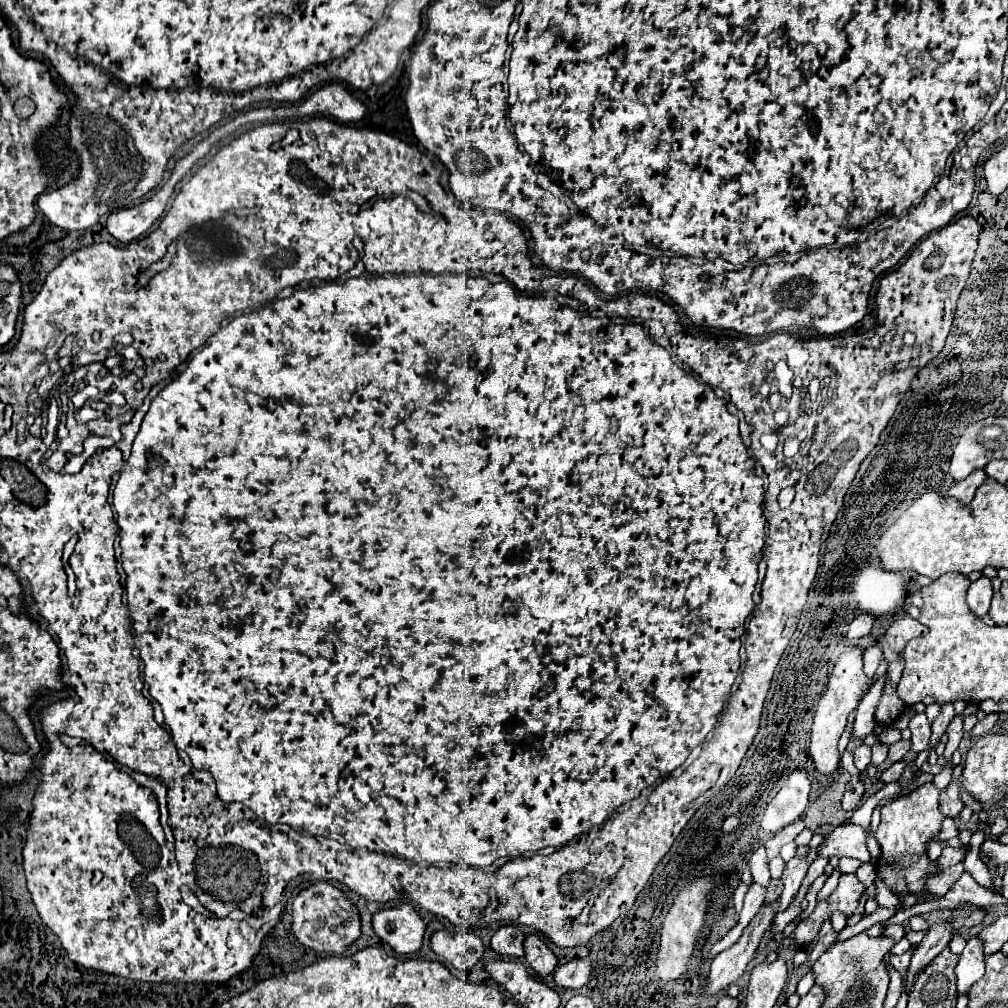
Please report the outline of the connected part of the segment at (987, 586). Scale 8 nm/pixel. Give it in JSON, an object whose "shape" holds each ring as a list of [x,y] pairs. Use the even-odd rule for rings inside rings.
{"shape":[[[983,576],[971,583],[966,593],[966,601],[971,611],[982,619],[989,611],[992,596],[991,580]]]}

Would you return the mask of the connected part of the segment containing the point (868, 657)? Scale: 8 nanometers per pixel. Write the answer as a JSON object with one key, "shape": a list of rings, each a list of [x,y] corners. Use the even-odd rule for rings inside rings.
{"shape":[[[870,645],[864,652],[864,672],[872,678],[876,673],[880,663],[884,660],[882,650],[878,645]]]}

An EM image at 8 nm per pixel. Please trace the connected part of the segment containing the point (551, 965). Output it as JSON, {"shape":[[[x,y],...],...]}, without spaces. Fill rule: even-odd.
{"shape":[[[529,934],[525,938],[525,958],[541,978],[551,974],[557,966],[557,956],[537,934]]]}

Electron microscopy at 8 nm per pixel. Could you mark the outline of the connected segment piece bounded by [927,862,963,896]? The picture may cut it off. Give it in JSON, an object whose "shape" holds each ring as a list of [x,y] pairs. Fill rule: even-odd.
{"shape":[[[955,864],[955,866],[949,866],[943,870],[943,874],[939,878],[933,878],[931,882],[927,882],[927,890],[939,894],[939,896],[945,896],[947,890],[959,880],[959,876],[963,874],[963,864]]]}

